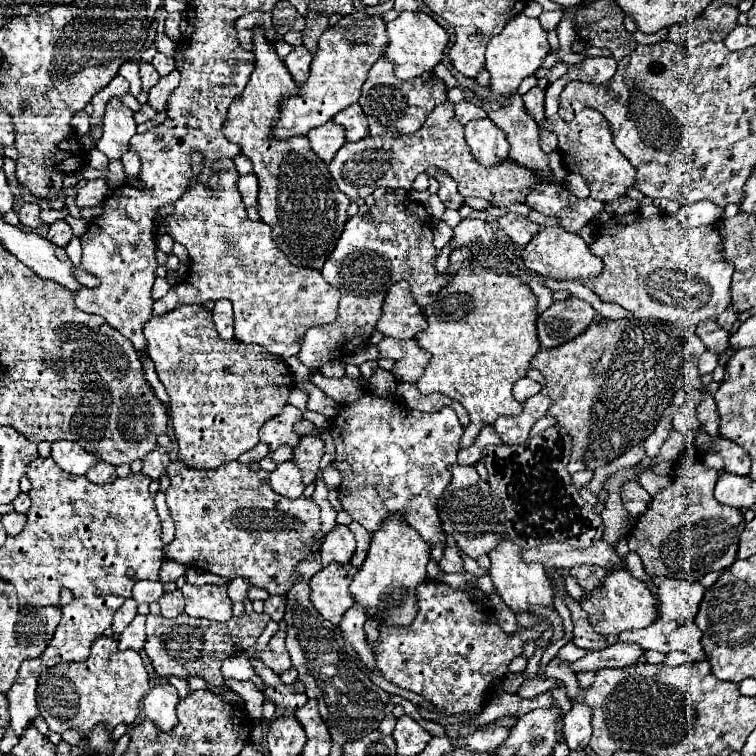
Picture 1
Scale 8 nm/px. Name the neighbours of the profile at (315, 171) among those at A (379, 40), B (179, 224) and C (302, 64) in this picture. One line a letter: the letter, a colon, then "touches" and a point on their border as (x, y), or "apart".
A: touches (277, 116)
B: touches (283, 252)
C: touches (290, 73)

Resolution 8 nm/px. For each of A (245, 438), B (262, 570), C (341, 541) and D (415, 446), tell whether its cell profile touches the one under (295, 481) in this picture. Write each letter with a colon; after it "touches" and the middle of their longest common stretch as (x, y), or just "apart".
A: apart
B: touches (278, 493)
C: apart
D: apart

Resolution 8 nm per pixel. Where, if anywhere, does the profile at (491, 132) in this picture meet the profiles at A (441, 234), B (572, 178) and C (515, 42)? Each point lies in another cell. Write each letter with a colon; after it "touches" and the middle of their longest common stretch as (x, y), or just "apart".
A: apart
B: apart
C: apart

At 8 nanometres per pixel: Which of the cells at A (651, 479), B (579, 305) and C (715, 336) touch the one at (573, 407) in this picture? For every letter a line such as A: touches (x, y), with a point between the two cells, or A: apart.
A: apart
B: touches (570, 339)
C: touches (700, 339)

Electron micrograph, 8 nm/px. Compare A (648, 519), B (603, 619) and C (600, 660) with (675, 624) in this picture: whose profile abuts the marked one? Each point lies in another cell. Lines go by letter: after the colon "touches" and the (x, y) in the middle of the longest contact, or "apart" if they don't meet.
A: touches (679, 578)
B: touches (636, 628)
C: touches (633, 643)

